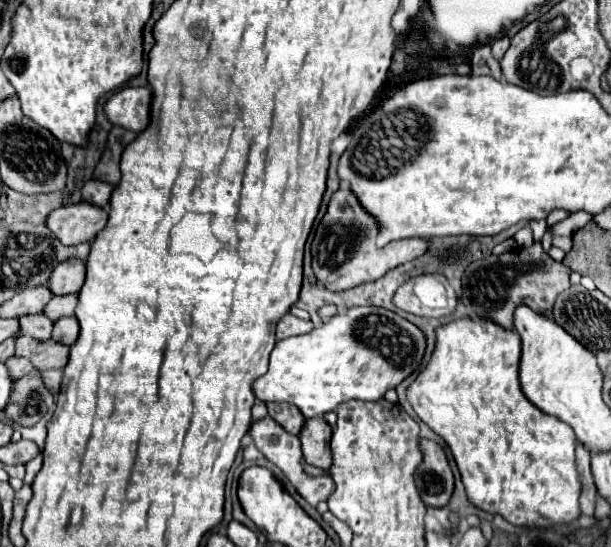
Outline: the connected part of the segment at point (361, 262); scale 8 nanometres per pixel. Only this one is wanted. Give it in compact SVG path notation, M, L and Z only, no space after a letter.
M339 189L333 193L327 213L321 219L313 243L311 243L311 255L313 255L313 271L317 279L331 291L343 291L357 285L363 285L367 281L375 281L383 277L391 267L397 267L401 263L407 263L427 251L425 239L401 239L391 241L385 247L375 245L377 237L377 223L369 213L363 211L357 197L349 189Z

